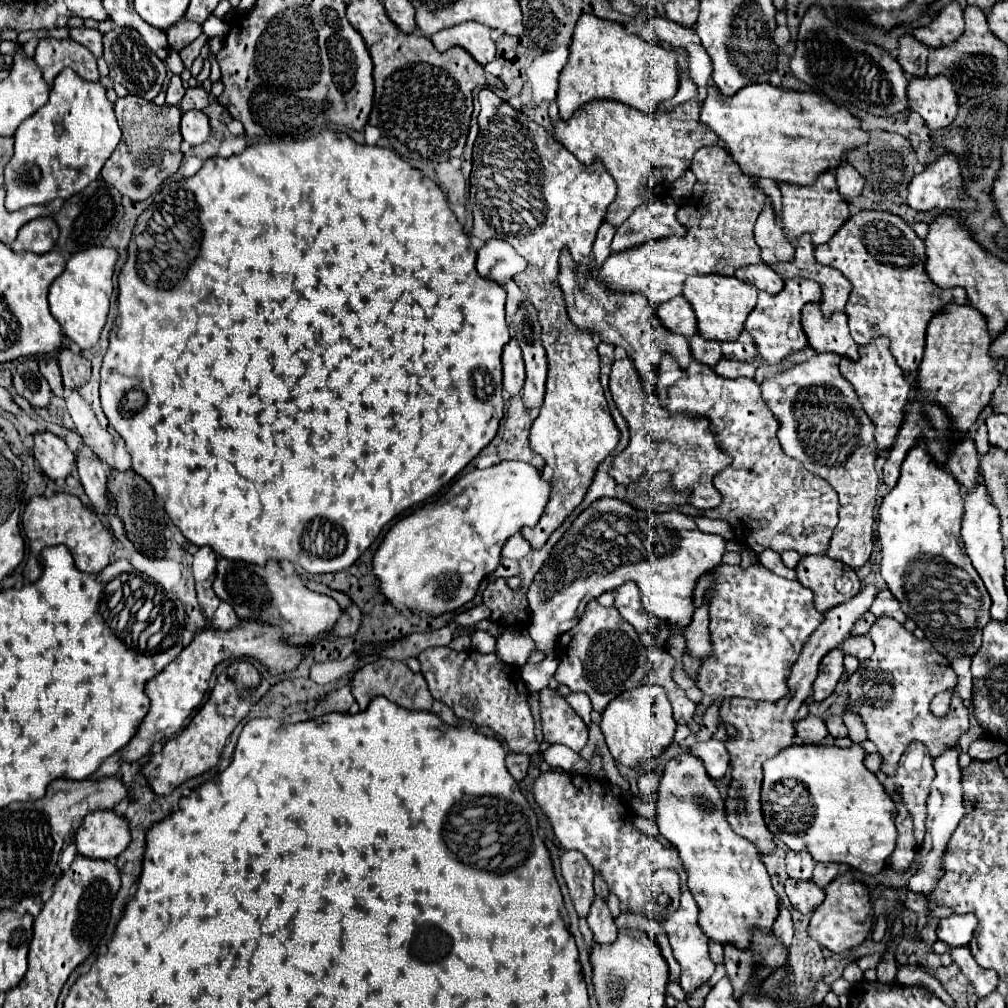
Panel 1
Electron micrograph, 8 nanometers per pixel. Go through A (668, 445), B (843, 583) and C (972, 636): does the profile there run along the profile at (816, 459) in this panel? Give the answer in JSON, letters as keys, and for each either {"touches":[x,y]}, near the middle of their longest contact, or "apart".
{"A":"apart","B":{"touches":[839,561]},"C":{"touches":[876,518]}}

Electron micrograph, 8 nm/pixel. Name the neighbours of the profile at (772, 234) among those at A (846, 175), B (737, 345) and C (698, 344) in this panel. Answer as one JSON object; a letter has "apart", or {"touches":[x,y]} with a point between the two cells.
{"A":"apart","B":"apart","C":"apart"}

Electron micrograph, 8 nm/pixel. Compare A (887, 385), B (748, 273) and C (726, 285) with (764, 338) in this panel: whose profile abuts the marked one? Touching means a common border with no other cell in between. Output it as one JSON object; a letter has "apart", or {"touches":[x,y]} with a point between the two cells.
{"A":"apart","B":{"touches":[775,293]},"C":{"touches":[752,310]}}

